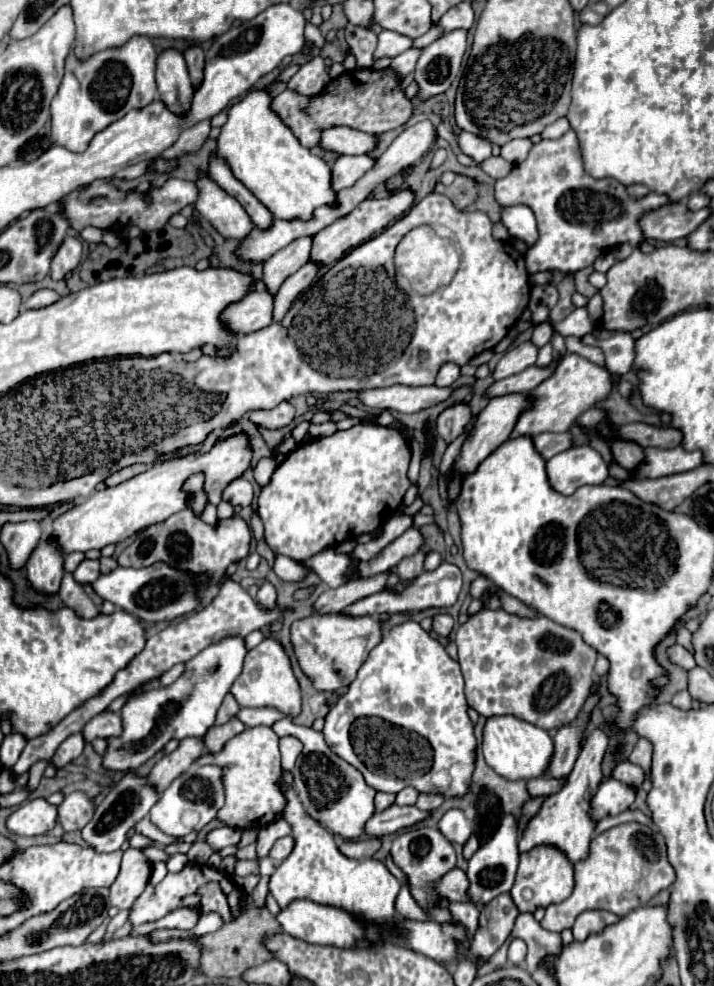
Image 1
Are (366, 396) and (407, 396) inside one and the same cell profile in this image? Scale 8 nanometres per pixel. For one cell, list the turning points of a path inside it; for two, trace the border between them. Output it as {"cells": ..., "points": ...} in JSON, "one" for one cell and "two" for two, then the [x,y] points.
{"cells":"one","points":[[387,396]]}

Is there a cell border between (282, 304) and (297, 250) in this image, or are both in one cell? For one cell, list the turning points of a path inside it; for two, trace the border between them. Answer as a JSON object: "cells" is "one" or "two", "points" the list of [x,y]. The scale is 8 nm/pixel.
{"cells":"two","points":[[275,294],[278,292],[279,286],[290,275],[296,273],[302,265],[311,260]]}

